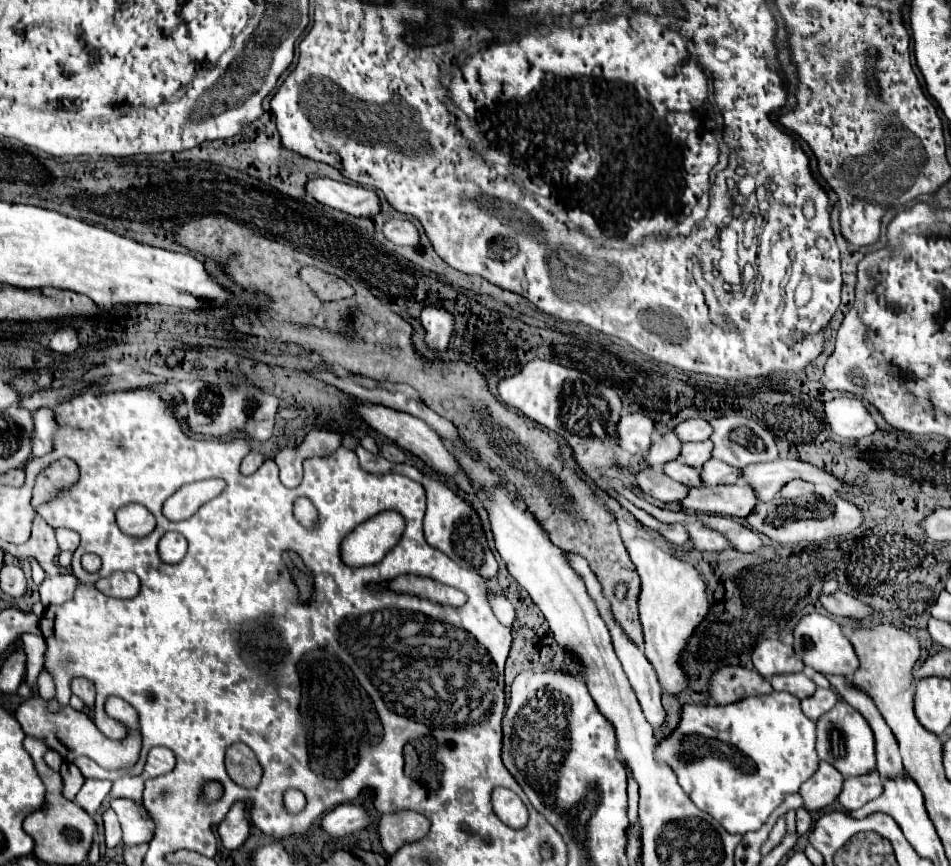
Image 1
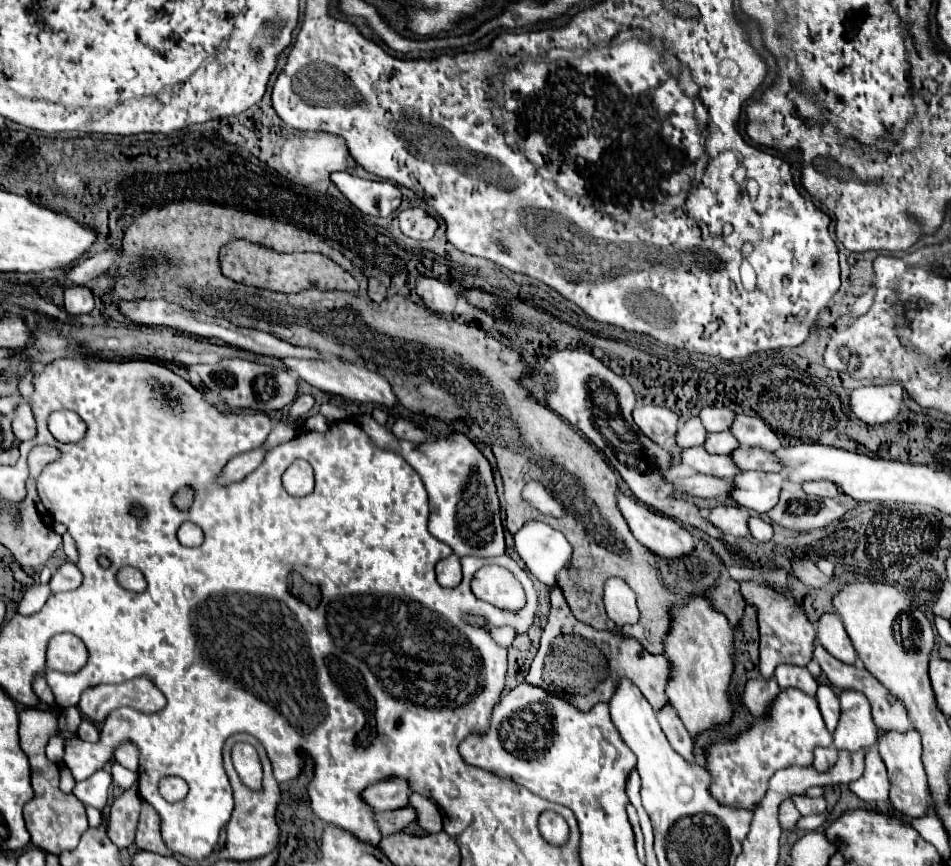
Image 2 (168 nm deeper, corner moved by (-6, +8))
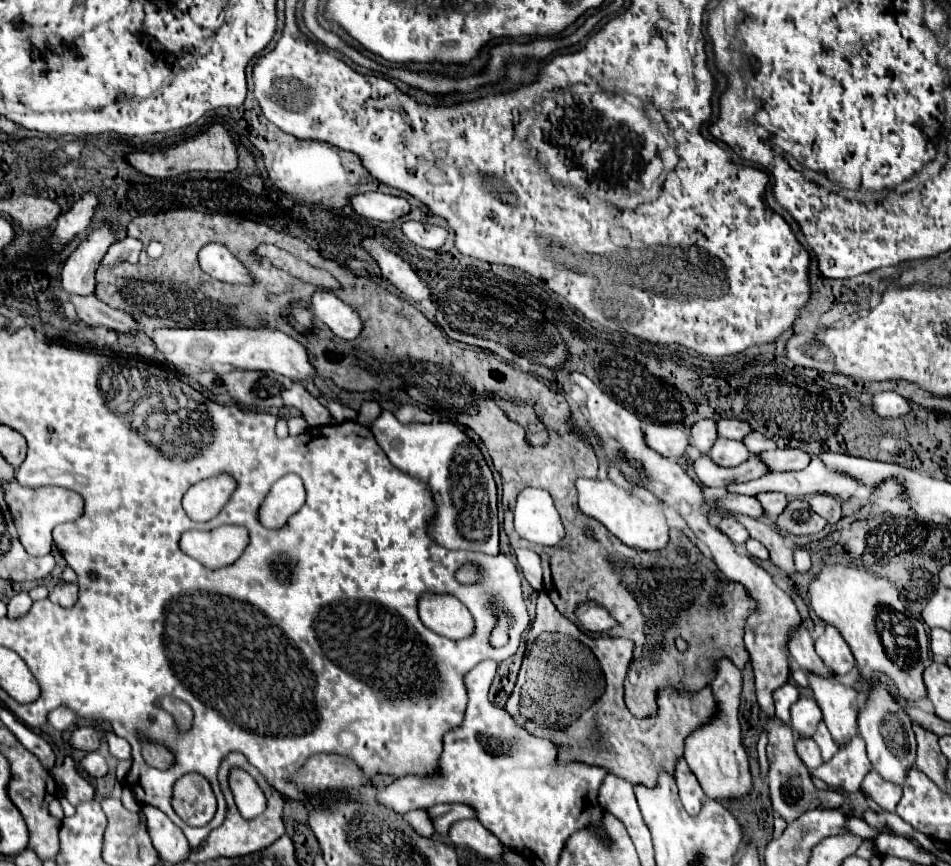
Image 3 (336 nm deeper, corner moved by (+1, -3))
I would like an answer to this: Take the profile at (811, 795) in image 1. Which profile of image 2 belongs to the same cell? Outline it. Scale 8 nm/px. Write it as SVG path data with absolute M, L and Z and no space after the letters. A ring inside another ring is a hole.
M816 747L814 749L814 767L818 771L828 771L838 759L836 747Z

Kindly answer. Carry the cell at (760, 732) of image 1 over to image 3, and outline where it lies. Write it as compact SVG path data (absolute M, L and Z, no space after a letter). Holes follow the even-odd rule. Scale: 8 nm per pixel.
M799 698L791 706L791 728L795 732L795 738L813 738L817 724L821 720L821 708L809 700L809 698Z

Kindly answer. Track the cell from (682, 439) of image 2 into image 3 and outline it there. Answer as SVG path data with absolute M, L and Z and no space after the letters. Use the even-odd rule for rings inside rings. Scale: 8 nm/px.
M699 420L691 428L689 446L695 448L697 452L707 454L709 448L715 444L715 440L717 440L717 430L715 430L715 422L713 420Z

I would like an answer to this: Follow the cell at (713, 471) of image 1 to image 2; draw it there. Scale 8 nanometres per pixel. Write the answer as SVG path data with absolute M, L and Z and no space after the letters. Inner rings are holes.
M748 447L748 449L736 449L732 453L732 459L736 465L740 465L742 471L772 471L772 473L780 473L784 469L784 465L780 465L780 461L776 461L776 455L760 449L760 447Z

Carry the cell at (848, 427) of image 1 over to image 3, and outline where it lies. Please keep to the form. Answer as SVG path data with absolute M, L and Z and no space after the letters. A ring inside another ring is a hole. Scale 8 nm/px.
M879 392L871 400L871 408L879 418L897 418L909 412L909 402L897 392Z

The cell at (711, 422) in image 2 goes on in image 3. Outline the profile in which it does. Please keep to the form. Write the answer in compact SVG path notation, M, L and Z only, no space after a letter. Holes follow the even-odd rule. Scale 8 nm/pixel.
M717 420L717 434L721 438L731 438L731 440L741 440L751 432L751 426L741 422L741 420Z

